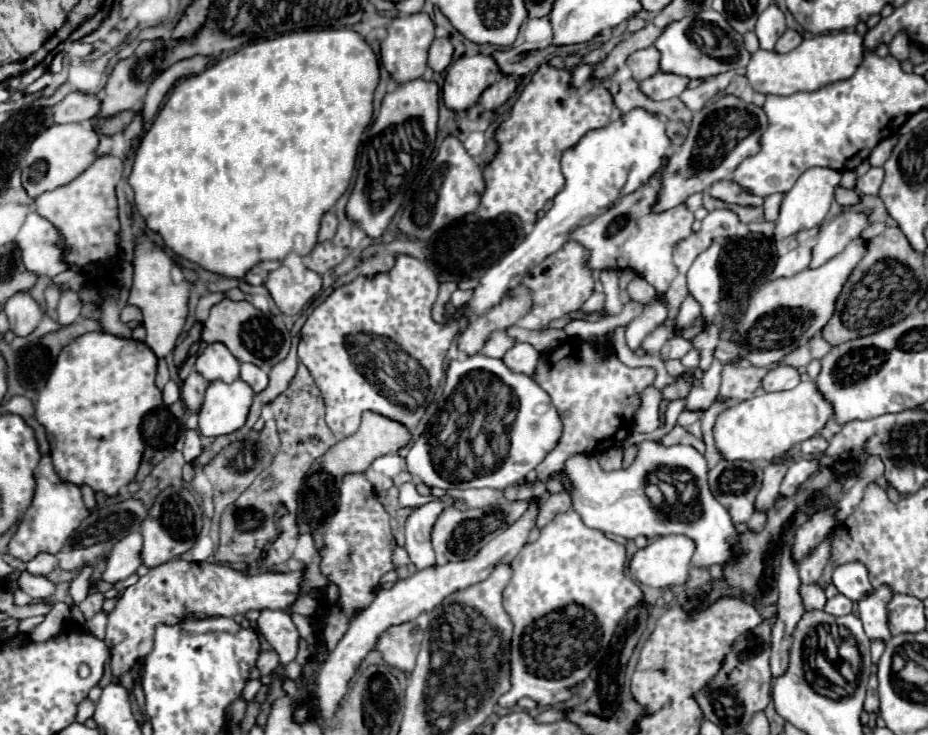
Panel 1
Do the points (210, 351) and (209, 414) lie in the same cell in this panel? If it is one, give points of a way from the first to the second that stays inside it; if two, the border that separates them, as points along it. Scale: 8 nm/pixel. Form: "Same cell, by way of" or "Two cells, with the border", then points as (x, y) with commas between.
Two cells, with the border (209, 383), (213, 383), (214, 380), (221, 380), (222, 382), (227, 382), (228, 384), (231, 384), (232, 382), (234, 382), (234, 380), (239, 379)

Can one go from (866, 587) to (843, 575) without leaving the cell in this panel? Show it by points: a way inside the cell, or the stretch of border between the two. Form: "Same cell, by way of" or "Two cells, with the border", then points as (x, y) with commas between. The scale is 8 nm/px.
Same cell, by way of (862, 574)

